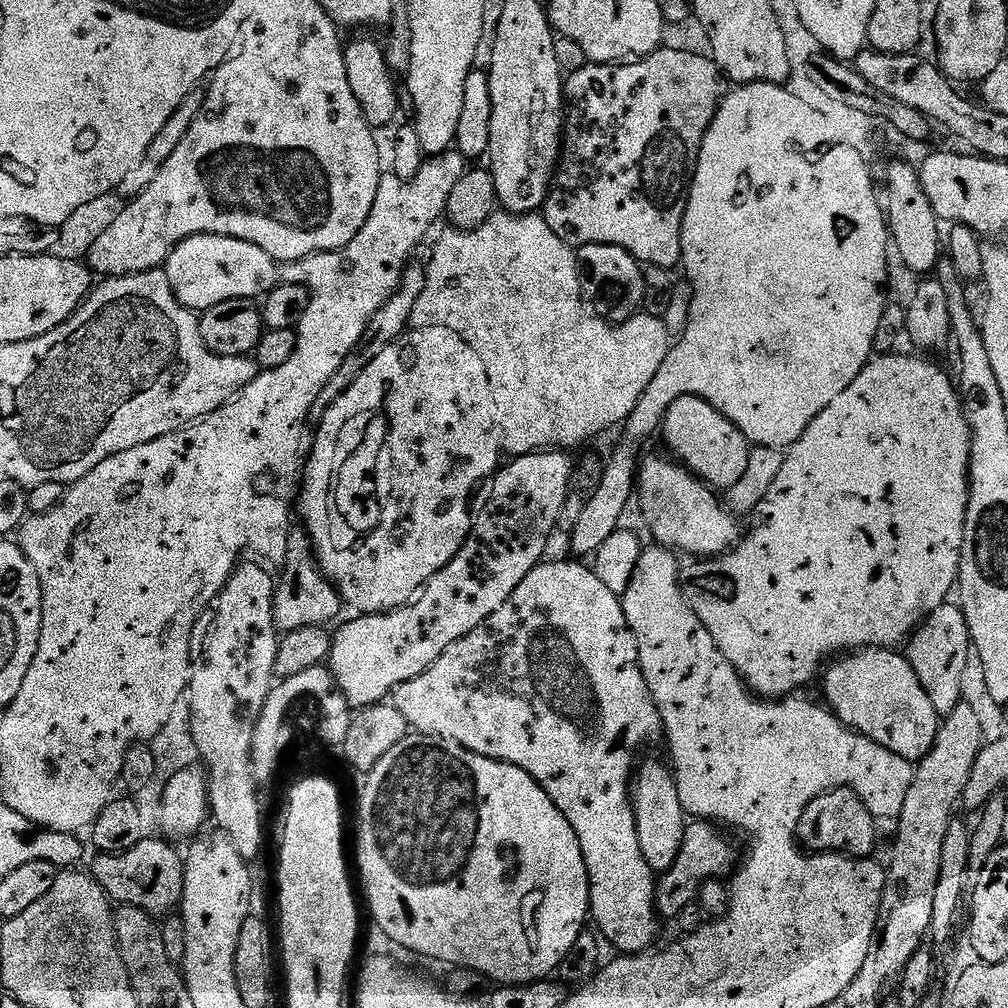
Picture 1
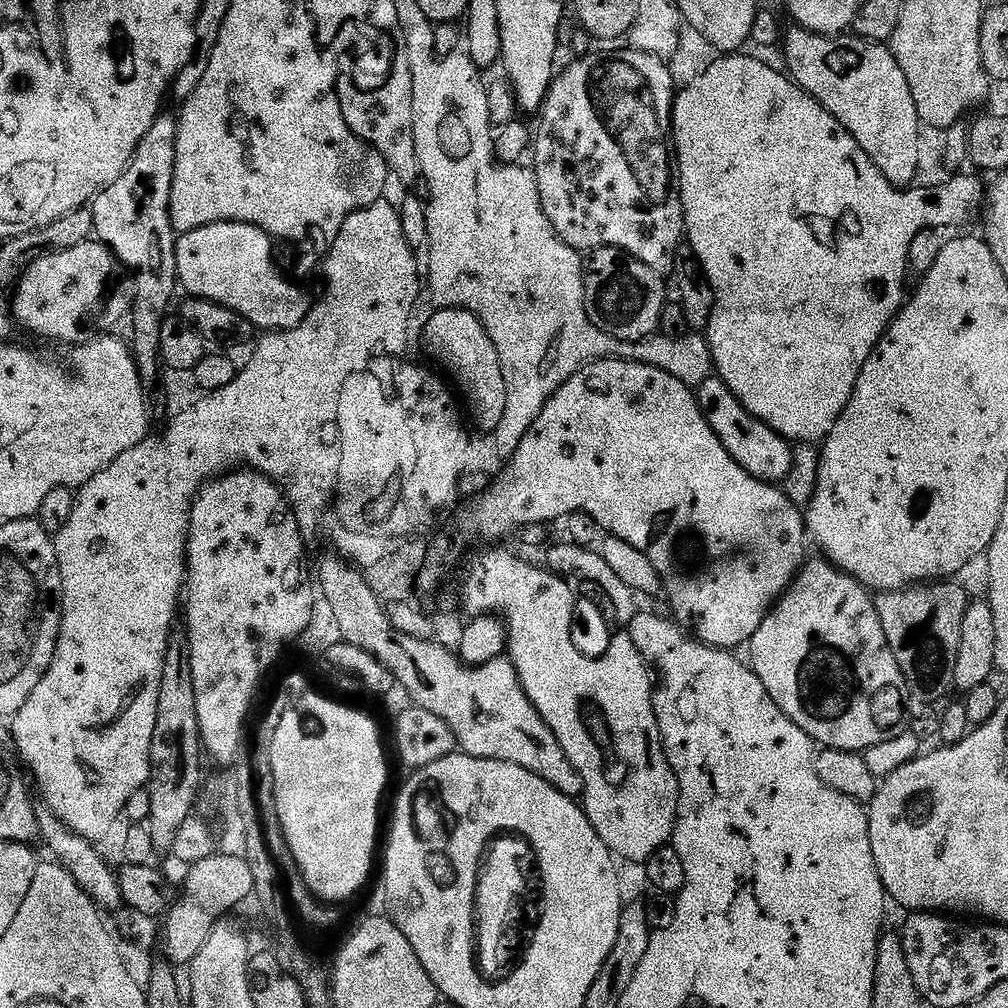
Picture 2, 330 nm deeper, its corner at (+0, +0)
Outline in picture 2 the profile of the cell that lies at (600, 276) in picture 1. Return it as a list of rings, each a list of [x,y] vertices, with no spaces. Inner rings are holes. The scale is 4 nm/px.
[[[598,248],[586,260],[584,305],[590,322],[616,340],[643,342],[659,329],[666,303],[666,280],[618,248]]]

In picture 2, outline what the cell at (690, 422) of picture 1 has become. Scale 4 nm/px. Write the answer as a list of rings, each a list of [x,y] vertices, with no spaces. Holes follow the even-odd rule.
[[[714,374],[706,382],[702,382],[700,387],[695,389],[695,394],[706,422],[710,422],[710,430],[718,434],[718,442],[726,446],[730,458],[734,458],[734,462],[738,462],[738,466],[742,466],[746,474],[758,478],[763,484],[775,485],[779,485],[788,477],[792,465],[793,445],[746,411],[742,402],[734,398],[734,394],[720,381],[719,376]]]

